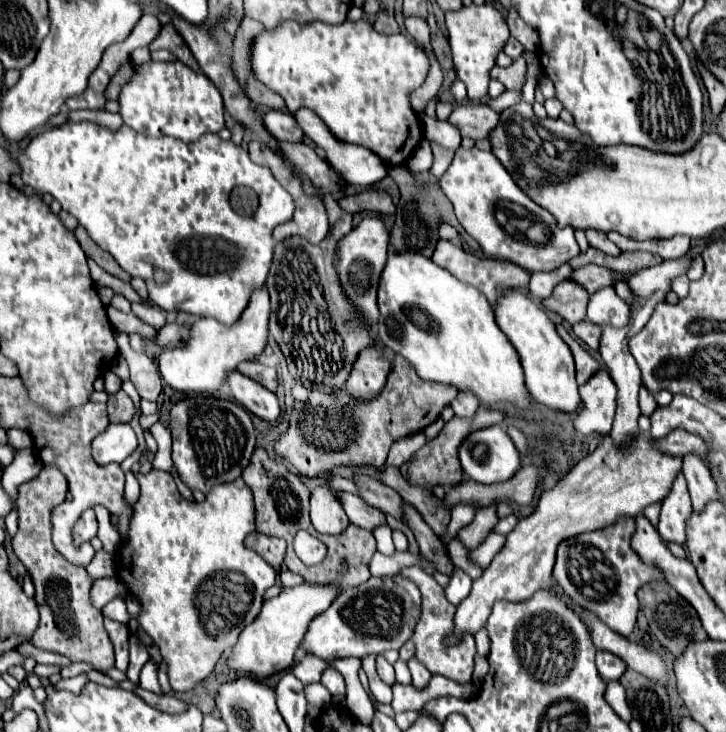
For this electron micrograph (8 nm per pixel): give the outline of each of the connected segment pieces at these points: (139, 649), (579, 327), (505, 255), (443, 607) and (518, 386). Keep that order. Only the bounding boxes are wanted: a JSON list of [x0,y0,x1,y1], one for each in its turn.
[[128,637,148,683],[572,321,602,349],[440,147,580,271],[400,567,476,683],[378,249,532,409]]

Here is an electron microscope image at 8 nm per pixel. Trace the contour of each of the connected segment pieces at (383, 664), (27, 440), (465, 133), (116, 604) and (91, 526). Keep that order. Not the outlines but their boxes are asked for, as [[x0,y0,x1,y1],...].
[[376,655,394,685],[7,428,34,449],[448,103,500,139],[102,597,128,619],[72,509,98,547]]

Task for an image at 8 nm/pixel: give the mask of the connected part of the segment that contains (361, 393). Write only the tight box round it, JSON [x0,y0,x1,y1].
[346,347,392,399]

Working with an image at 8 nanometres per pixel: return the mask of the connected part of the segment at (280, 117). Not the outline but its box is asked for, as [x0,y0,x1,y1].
[262,111,304,141]

